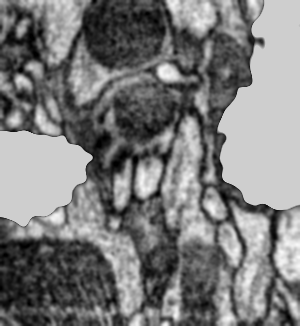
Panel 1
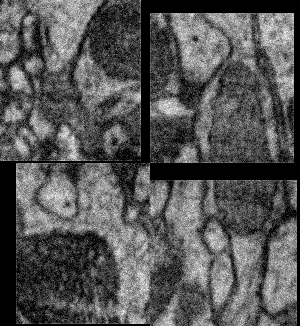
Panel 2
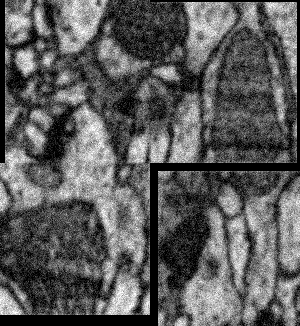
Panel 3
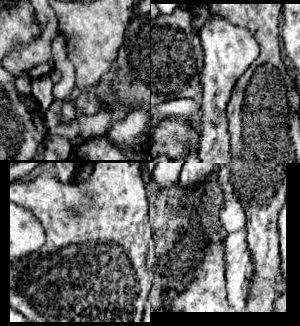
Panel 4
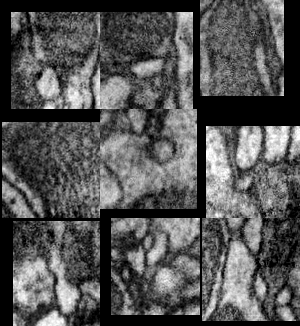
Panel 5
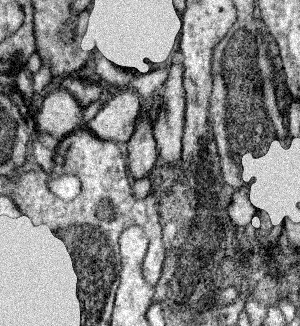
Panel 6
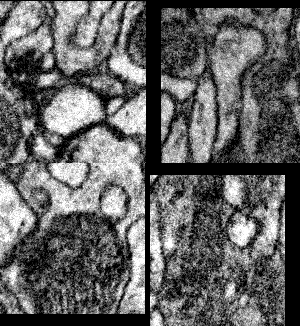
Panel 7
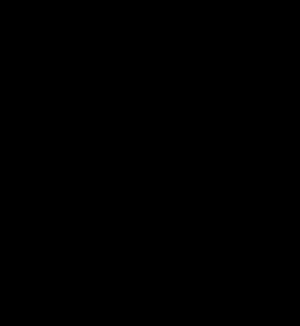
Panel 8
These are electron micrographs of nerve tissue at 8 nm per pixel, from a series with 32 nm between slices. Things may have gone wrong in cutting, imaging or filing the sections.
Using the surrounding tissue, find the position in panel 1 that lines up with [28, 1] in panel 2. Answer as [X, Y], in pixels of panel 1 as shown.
[19, 8]

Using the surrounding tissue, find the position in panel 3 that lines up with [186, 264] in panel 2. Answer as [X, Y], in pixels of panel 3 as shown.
[202, 228]

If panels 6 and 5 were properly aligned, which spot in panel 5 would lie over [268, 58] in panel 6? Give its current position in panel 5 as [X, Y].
[256, 24]

